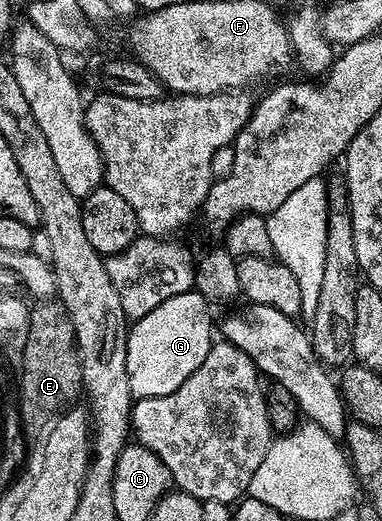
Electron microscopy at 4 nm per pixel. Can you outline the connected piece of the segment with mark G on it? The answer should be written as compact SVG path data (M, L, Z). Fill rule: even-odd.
M197 291L181 293L172 299L164 299L160 307L137 318L126 334L126 370L128 387L132 395L155 397L172 395L192 371L204 363L212 344L210 337L210 309L205 297Z

